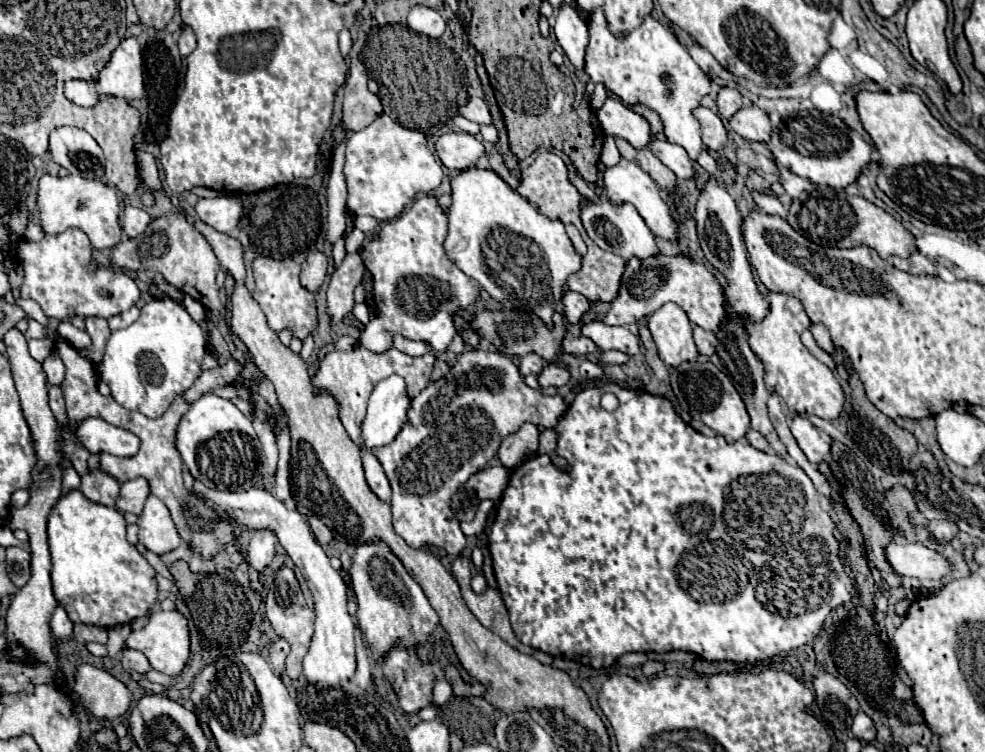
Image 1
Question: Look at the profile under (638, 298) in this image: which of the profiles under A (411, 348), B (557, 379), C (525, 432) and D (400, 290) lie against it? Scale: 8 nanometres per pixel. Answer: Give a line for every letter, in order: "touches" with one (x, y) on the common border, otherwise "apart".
A: apart
B: apart
C: apart
D: apart

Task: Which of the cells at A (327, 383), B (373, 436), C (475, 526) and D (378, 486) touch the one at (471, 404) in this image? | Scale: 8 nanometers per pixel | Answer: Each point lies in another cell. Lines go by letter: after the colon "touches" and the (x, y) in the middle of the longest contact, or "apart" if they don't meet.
A: touches (422, 390)
B: touches (399, 431)
C: touches (462, 530)
D: touches (385, 474)

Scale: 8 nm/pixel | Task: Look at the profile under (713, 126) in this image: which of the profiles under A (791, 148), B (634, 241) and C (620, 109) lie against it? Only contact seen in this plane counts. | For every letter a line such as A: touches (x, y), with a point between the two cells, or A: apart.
A: apart
B: apart
C: apart

